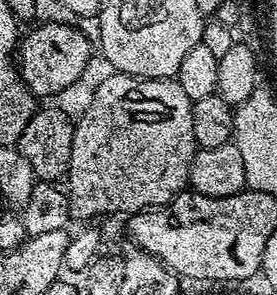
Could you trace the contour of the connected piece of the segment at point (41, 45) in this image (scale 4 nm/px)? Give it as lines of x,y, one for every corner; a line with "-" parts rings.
42,24
39,28
34,28
30,33
21,37
16,49
16,67
22,73
22,81
26,83
26,88
35,98
42,96
58,96
61,92
66,92
82,75
86,72
86,67
90,64
90,40
78,28
73,28
70,24

